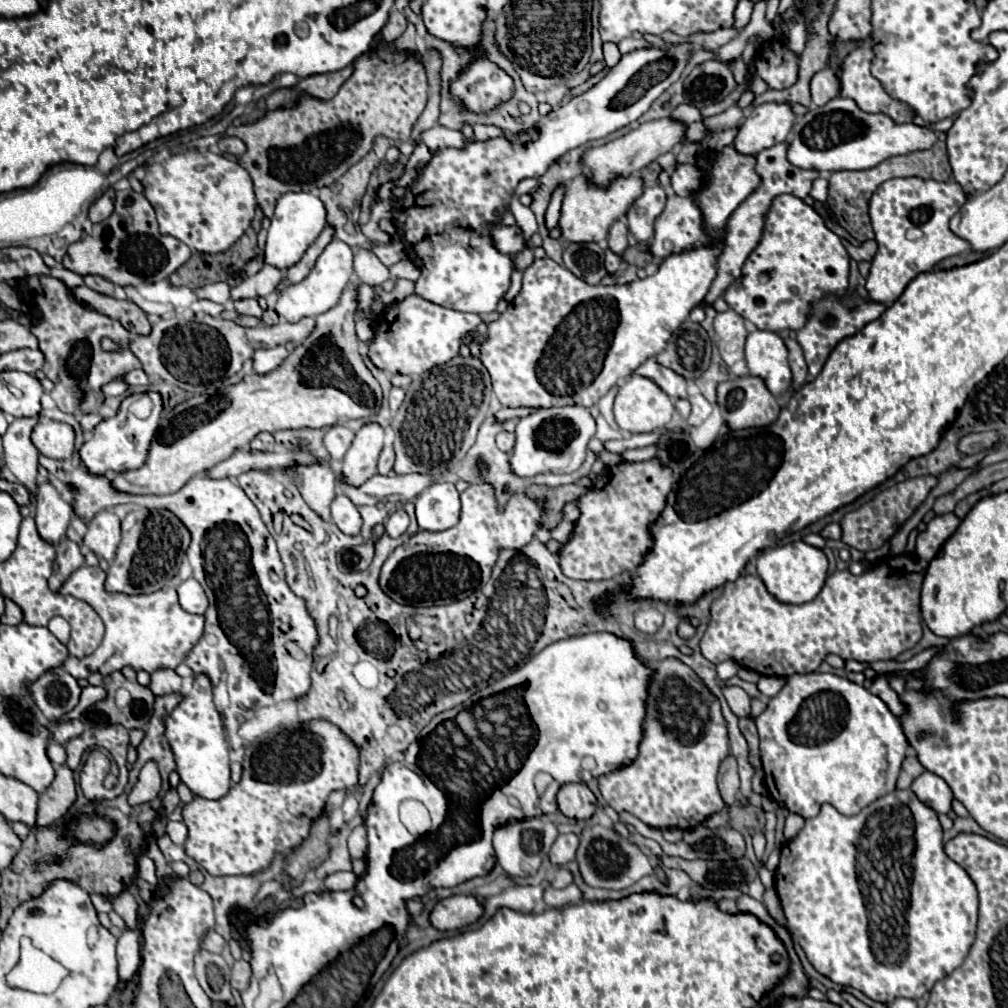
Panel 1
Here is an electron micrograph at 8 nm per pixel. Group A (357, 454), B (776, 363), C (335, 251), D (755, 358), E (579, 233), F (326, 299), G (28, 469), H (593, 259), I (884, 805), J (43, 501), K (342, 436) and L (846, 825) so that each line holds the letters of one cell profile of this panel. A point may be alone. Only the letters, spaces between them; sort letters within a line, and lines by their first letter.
A
B D
C F
E
G
H
I L
J
K

